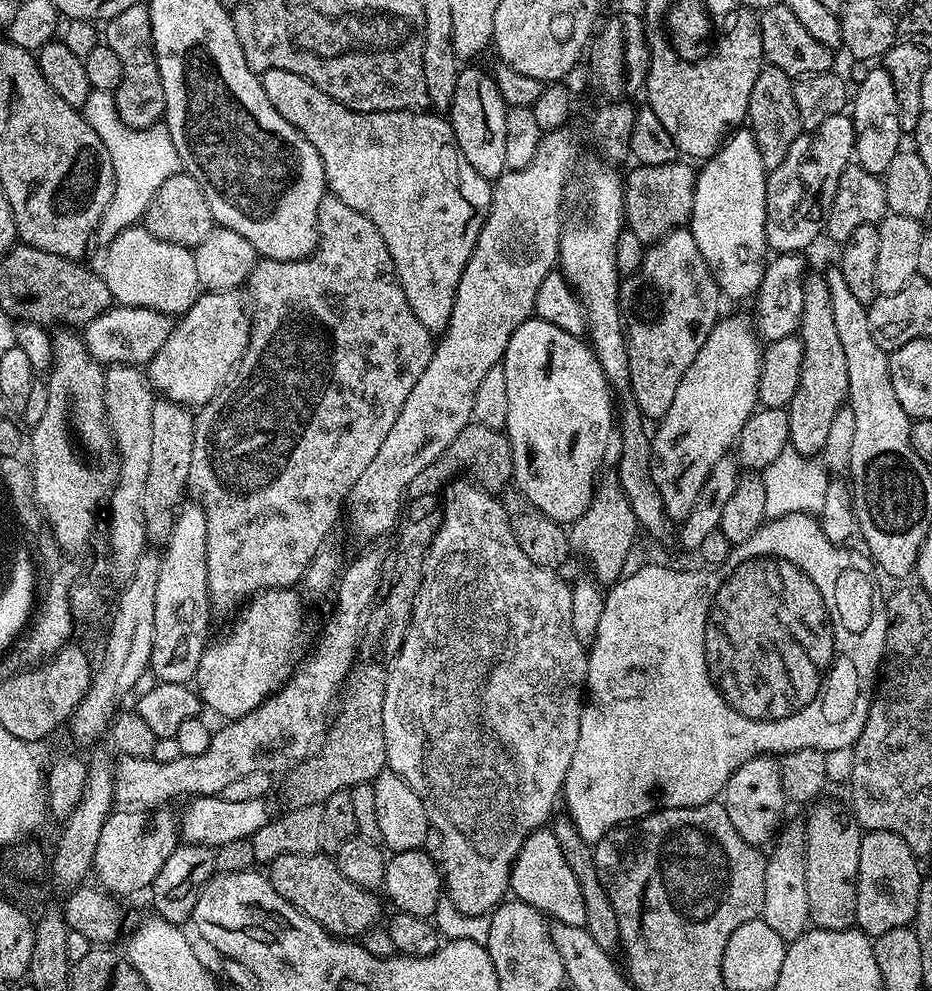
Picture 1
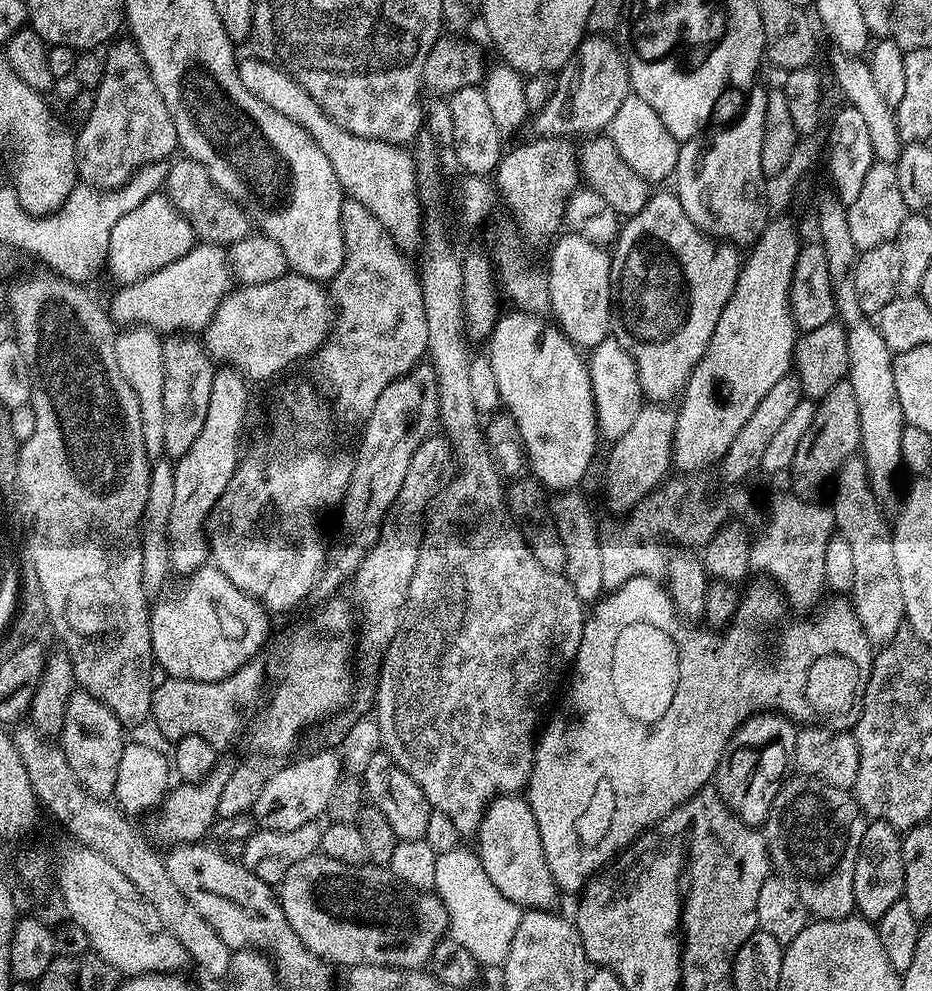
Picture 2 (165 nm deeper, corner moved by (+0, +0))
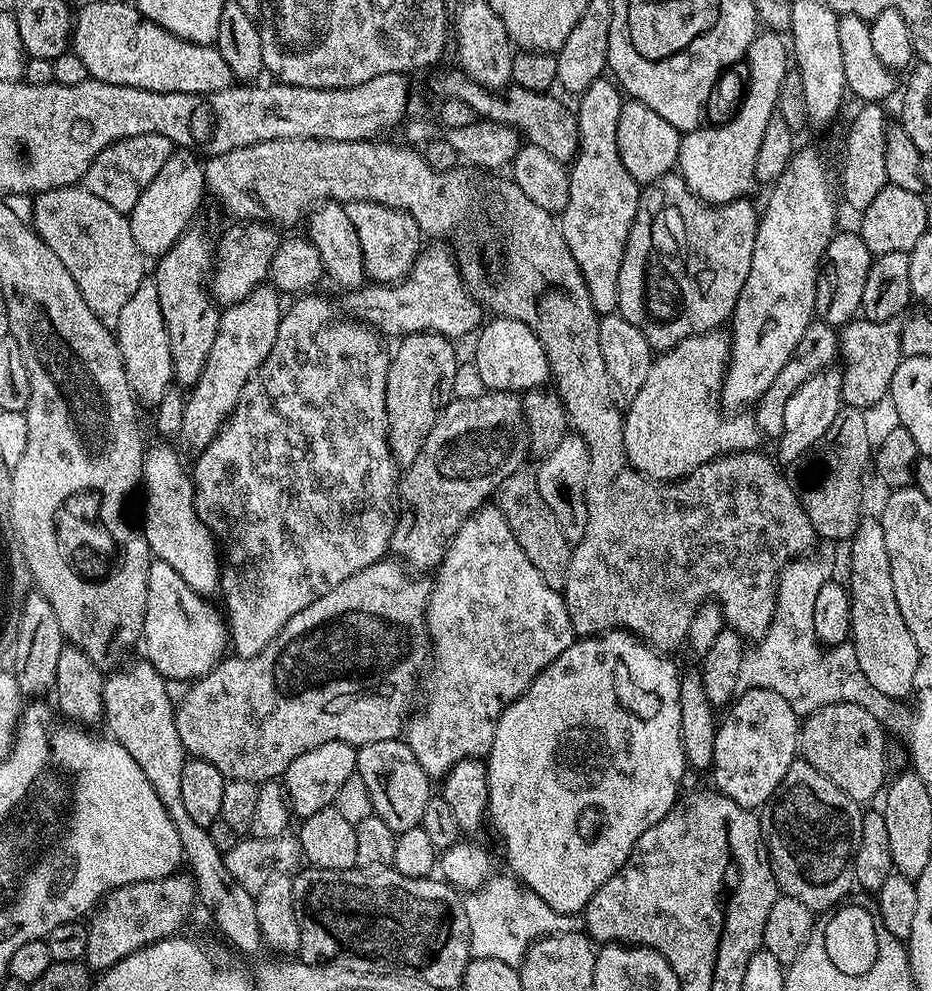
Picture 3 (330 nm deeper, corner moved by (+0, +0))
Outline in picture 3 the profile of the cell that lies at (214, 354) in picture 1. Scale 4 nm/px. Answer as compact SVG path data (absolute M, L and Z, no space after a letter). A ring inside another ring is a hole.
M444 242L429 244L432 245L429 248L427 245L417 256L408 275L395 284L372 282L349 291L347 315L375 328L384 338L403 338L415 332L437 332L453 342L459 341L459 336L471 337L481 327L482 309L464 286L453 249Z

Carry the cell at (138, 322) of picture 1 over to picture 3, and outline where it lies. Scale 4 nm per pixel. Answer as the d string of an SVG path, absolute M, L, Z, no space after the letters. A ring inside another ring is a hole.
M236 222L221 234L214 244L214 267L210 277L212 299L217 305L227 306L242 302L246 294L261 287L268 280L274 250L278 250L282 236L267 222Z

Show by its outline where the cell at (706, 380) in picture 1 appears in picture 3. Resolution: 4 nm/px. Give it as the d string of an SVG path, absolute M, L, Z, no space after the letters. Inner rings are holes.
M801 147L793 155L786 174L771 185L768 205L762 208L758 219L760 225L754 238L754 254L750 258L750 274L746 274L746 286L738 294L738 302L732 311L730 321L730 343L732 356L724 372L724 388L720 391L720 402L728 410L744 410L755 405L766 394L766 386L774 382L778 370L786 366L798 338L810 326L816 312L816 287L820 266L824 262L826 246L838 231L836 225L836 196L832 193L832 180L828 168L816 148Z

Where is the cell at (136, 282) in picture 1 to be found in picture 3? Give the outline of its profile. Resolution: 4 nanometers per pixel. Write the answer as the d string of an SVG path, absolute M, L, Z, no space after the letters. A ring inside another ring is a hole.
M191 150L173 151L172 156L166 158L162 170L154 174L154 182L142 190L142 198L138 198L134 210L128 216L130 234L134 234L134 242L138 242L145 257L159 258L166 250L170 250L170 246L174 246L174 242L178 242L181 234L188 231L195 221L192 219L203 200L206 200L204 167L197 153Z

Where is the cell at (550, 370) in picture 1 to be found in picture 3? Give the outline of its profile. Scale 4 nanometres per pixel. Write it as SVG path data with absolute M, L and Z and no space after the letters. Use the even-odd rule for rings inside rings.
M492 318L479 329L476 340L476 356L474 362L478 366L478 374L482 374L485 389L494 392L523 393L525 390L540 390L549 383L550 373L546 362L546 350L542 350L542 342L538 342L538 334L526 326L526 322L518 322L514 318Z

